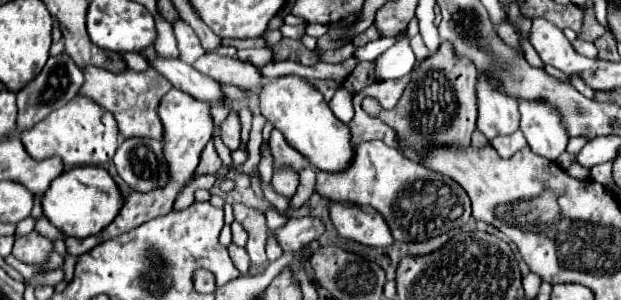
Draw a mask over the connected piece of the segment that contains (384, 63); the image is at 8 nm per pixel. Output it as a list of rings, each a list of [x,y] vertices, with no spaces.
[[[416,16],[408,24],[408,31],[405,38],[401,38],[395,46],[391,46],[387,52],[383,52],[377,60],[377,80],[393,80],[393,78],[403,78],[411,72],[415,54],[409,45],[410,38],[419,33],[419,25]]]

